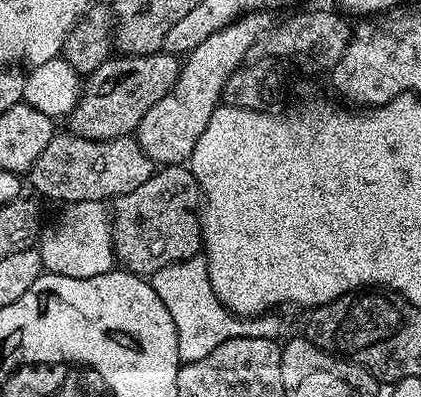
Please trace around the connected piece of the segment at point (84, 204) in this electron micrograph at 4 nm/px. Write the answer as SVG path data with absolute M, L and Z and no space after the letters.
M77 201L66 204L62 209L64 211L60 213L59 220L52 227L44 226L37 240L44 272L61 277L97 277L116 270L115 246L111 236L113 215L108 204L103 201Z

